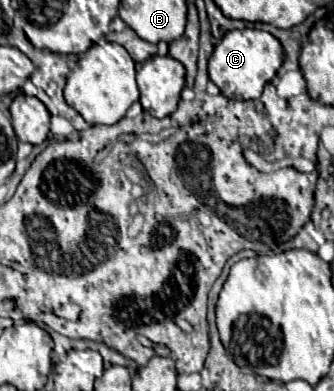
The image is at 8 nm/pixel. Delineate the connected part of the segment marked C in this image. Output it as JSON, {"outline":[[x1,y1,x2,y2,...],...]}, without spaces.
{"outline":[[244,28,244,30,230,30,214,48,214,54,208,62,210,80,220,88,220,92,230,100,254,100,260,98,264,86,276,76,278,68,282,66,284,50,282,44,264,30,258,28]]}

